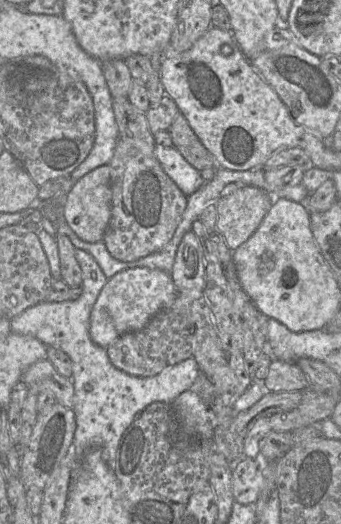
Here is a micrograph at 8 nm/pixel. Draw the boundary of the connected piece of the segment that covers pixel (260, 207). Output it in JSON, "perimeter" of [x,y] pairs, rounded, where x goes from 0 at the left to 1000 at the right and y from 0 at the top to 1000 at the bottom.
{"perimeter":[[[704,353],[672,374],[639,380],[639,435],[680,477],[742,448],[801,384],[780,363],[739,353]]]}

